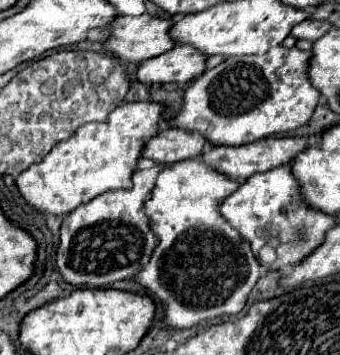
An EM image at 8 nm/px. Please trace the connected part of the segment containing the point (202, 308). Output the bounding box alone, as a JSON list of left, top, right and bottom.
[131,158,261,330]

